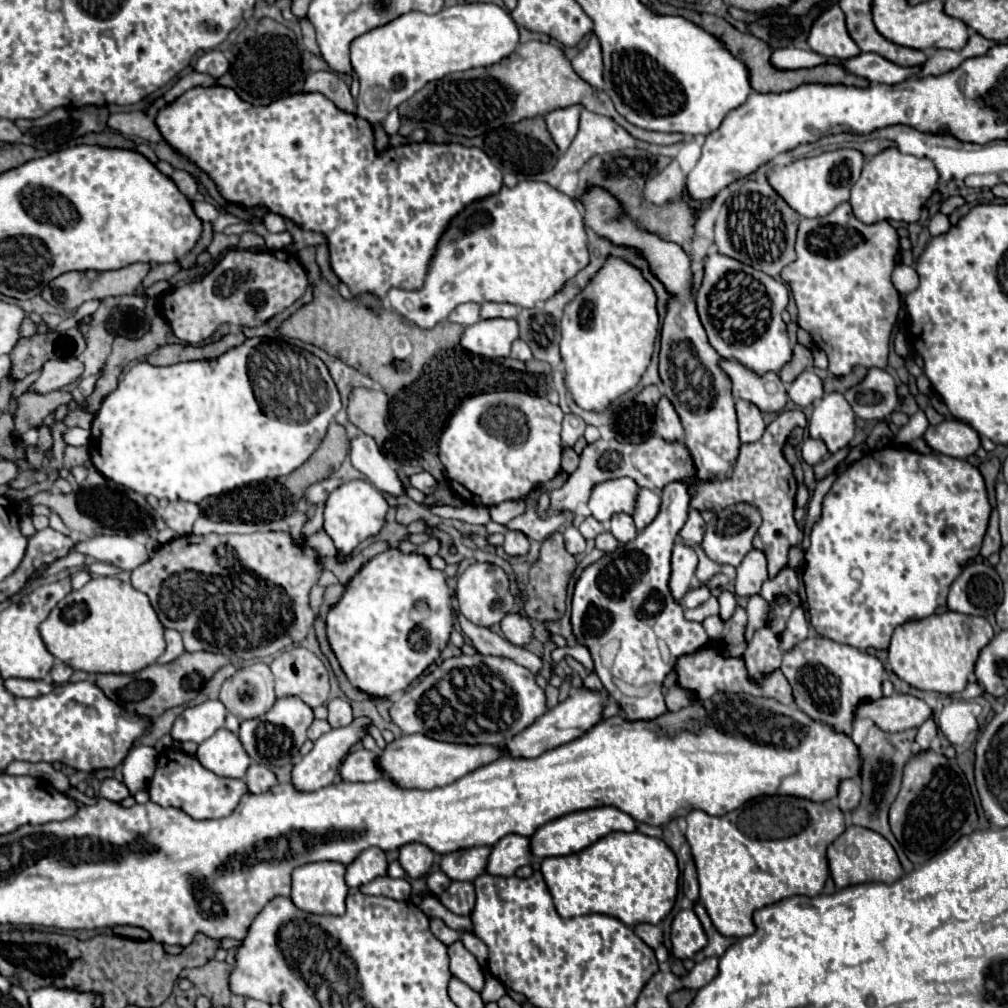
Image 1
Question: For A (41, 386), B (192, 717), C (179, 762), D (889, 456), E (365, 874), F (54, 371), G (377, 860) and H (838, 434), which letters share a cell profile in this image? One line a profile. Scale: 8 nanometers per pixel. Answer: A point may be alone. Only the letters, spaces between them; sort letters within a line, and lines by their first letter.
A F
B
C
D
E G
H

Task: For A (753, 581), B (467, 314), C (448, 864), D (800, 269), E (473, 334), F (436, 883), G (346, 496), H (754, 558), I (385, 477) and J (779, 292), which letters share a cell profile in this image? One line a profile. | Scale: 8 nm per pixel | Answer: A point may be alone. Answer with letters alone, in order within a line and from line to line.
A H
B
C
D
E
F
G
I
J

